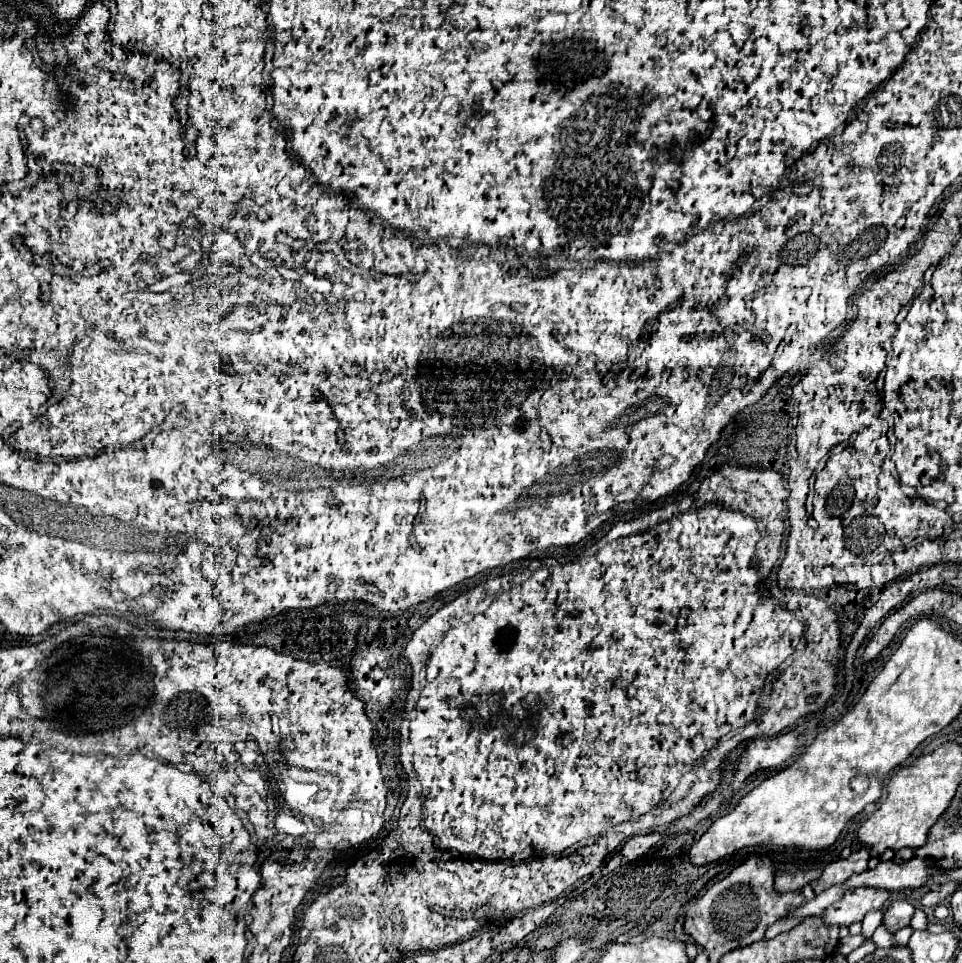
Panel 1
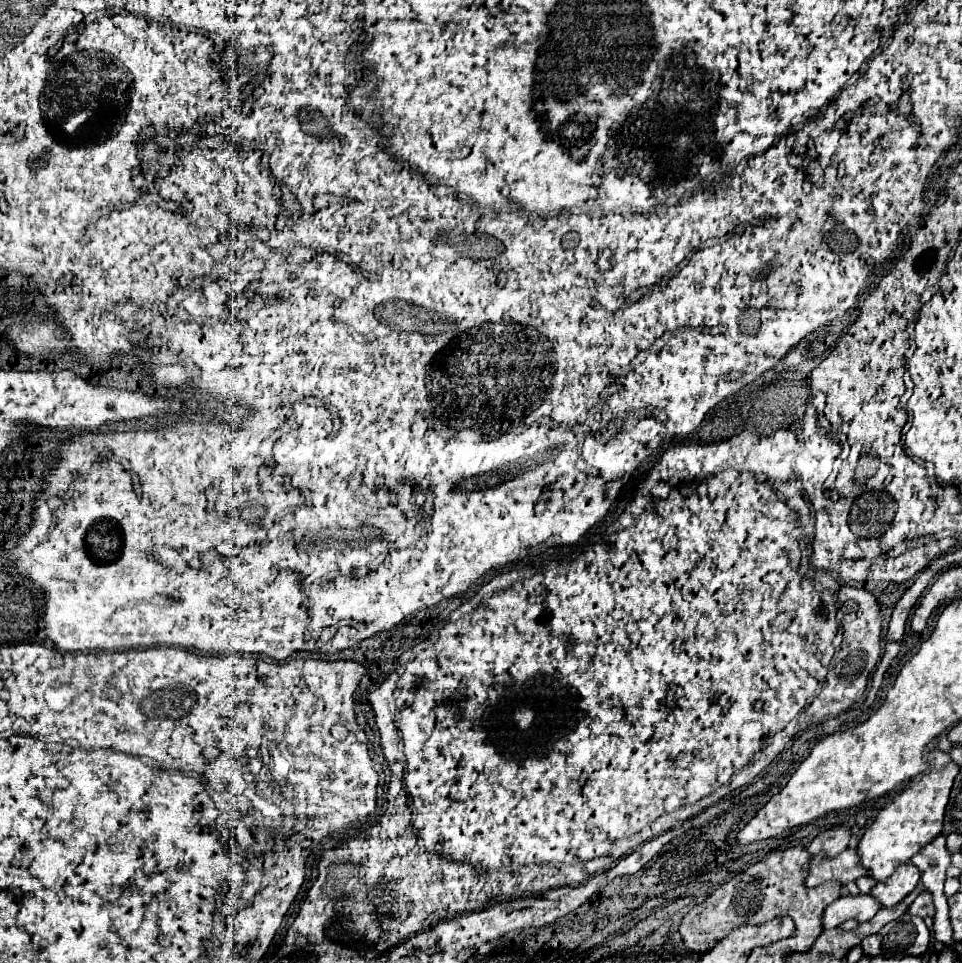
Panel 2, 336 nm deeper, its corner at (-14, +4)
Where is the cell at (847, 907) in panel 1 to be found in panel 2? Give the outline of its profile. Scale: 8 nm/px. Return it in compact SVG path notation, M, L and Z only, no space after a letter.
M900 863L896 867L896 871L892 873L892 877L888 877L886 881L880 881L872 887L870 895L882 907L892 907L892 905L900 903L908 893L912 893L916 889L918 881L920 881L918 867L912 863Z

